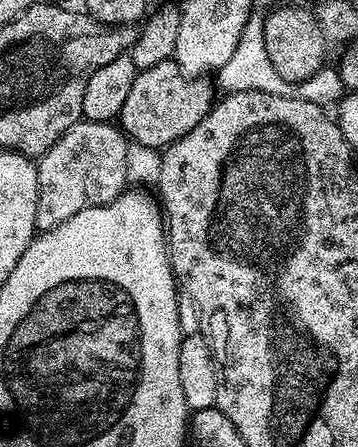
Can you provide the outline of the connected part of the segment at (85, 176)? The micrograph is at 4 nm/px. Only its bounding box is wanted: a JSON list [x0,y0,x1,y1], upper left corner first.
[36,120,128,233]

